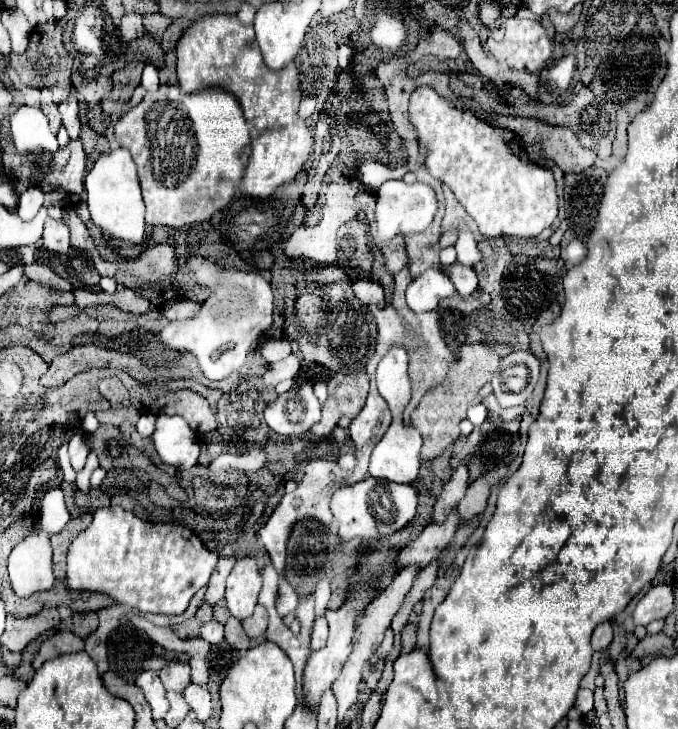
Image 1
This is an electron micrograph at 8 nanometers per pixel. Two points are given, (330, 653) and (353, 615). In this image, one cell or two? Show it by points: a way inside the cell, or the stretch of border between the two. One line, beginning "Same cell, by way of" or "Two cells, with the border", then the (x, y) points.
Same cell, by way of (342, 633)

